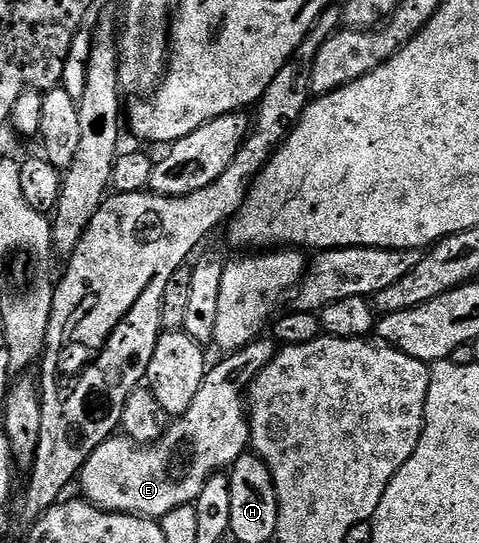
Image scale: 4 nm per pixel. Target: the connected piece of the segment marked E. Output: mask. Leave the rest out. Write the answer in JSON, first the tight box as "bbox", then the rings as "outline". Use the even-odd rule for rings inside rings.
{"bbox":[78,337,277,521],"outline":[[[257,337],[240,351],[231,352],[224,357],[217,367],[209,366],[202,381],[202,389],[194,393],[194,401],[190,401],[190,407],[165,426],[164,434],[159,439],[135,449],[132,440],[127,437],[113,437],[98,445],[98,449],[94,449],[94,453],[84,462],[78,476],[78,487],[80,483],[84,490],[83,498],[104,511],[140,515],[143,519],[157,521],[170,513],[170,509],[178,509],[187,503],[195,504],[198,493],[202,491],[202,485],[208,478],[231,468],[232,462],[249,450],[250,419],[246,414],[246,392],[258,373],[266,369],[277,350],[277,344],[271,338]]]}

